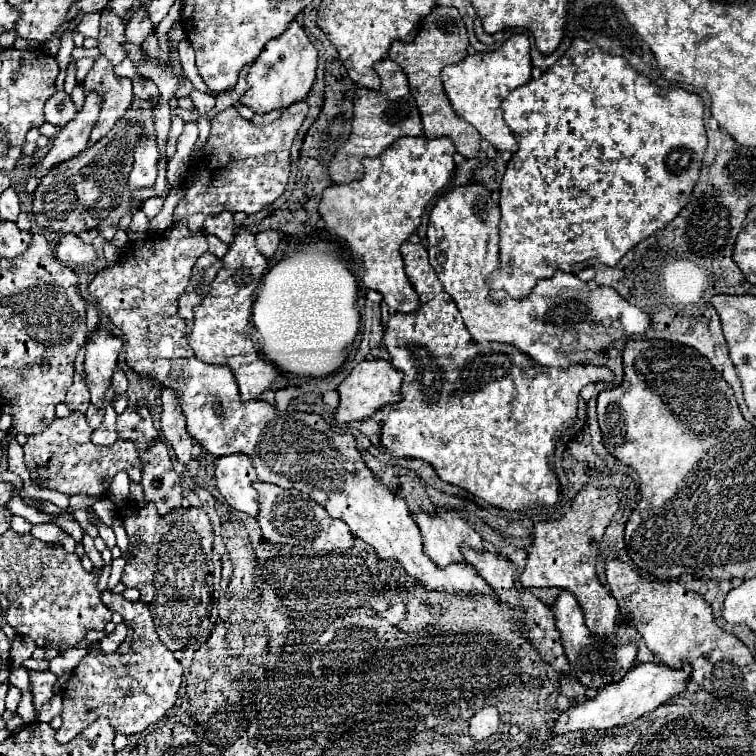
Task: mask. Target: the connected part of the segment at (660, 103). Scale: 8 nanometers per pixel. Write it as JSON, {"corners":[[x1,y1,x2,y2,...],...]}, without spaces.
{"corners":[[575,38,571,48,537,80,529,80,527,84,509,92,509,96,501,102,501,110,505,122,515,136,519,150,507,164,501,188,499,188,499,208,501,208,501,222,499,222,499,262,501,268,489,276,489,286,493,290,505,290,511,298,525,298,541,278,551,278,557,270,565,272,581,272,583,268,571,268,595,262,595,264,617,264,635,244,649,238,657,224,669,224,679,210,687,204,689,192,699,176,701,160,707,146,707,134,703,128,703,100,697,94,685,92,683,88,659,88,649,82,647,76,635,72,629,62,621,56,611,56,603,52,595,42]]}

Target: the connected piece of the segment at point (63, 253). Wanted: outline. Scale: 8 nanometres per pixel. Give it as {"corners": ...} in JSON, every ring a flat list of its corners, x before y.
{"corners":[[63,234,57,240,53,256,67,266,87,264,87,262,93,262,97,258,95,248,91,244,85,244,79,236,73,236,73,234]]}

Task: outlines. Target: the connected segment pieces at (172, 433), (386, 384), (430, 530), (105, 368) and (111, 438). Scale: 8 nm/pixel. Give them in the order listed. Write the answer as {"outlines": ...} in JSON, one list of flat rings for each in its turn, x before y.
{"outlines":[[[161,392,161,432,165,440,175,450,175,456,179,462,187,464,191,460,191,448,193,440,189,440,189,434,185,432,185,416,181,412,181,406,177,404,177,396,173,392]],[[363,360,363,362,359,362,337,388,339,398,341,398,337,414,335,414,337,422,347,424,353,420,367,420,379,408,393,404,393,402,399,402,401,400,401,382,403,382,403,374,399,370,395,370,387,360]],[[455,510,445,514,413,514,415,524,421,530,425,554,437,564,447,566,451,562,465,562,459,546,469,544,475,550,483,550,483,540,477,534,475,526,463,520]],[[95,330,87,340,85,372,87,388,91,392,91,404,99,406,105,400,105,392,111,386,111,376,117,366,117,358,123,342,111,336,107,330]],[[107,404,107,406,105,406,105,418,103,418,101,426,99,426,97,430,93,430,91,442,93,442,93,444,101,444,101,446,111,446,111,444,117,440,115,420,117,420,117,412,113,410,111,404]]]}

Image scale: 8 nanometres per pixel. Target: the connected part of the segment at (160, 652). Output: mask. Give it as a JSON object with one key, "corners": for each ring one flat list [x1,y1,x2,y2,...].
{"corners":[[105,590,101,594,101,602,123,616,125,624,133,628,133,640,127,654,103,654,101,650,91,650,79,666,73,670,65,690,63,690,63,726,57,730,57,742,65,744,73,740,85,726,95,722,99,716,107,716,115,732,121,734,139,734,147,726,157,724,161,718,169,716,173,708,183,666,175,658,171,650,167,650,161,640,157,640,155,624,149,614,149,608,143,602,129,602,121,594,113,594]]}

